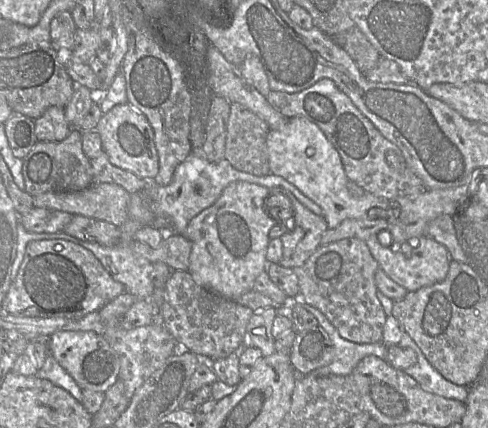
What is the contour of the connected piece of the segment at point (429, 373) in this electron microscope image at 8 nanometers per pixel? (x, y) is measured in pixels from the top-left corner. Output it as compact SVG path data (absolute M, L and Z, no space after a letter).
M407 333L403 334L398 345L415 351L417 363L404 372L414 378L423 390L447 399L466 402L469 387L459 386L445 379L430 364L421 349Z

